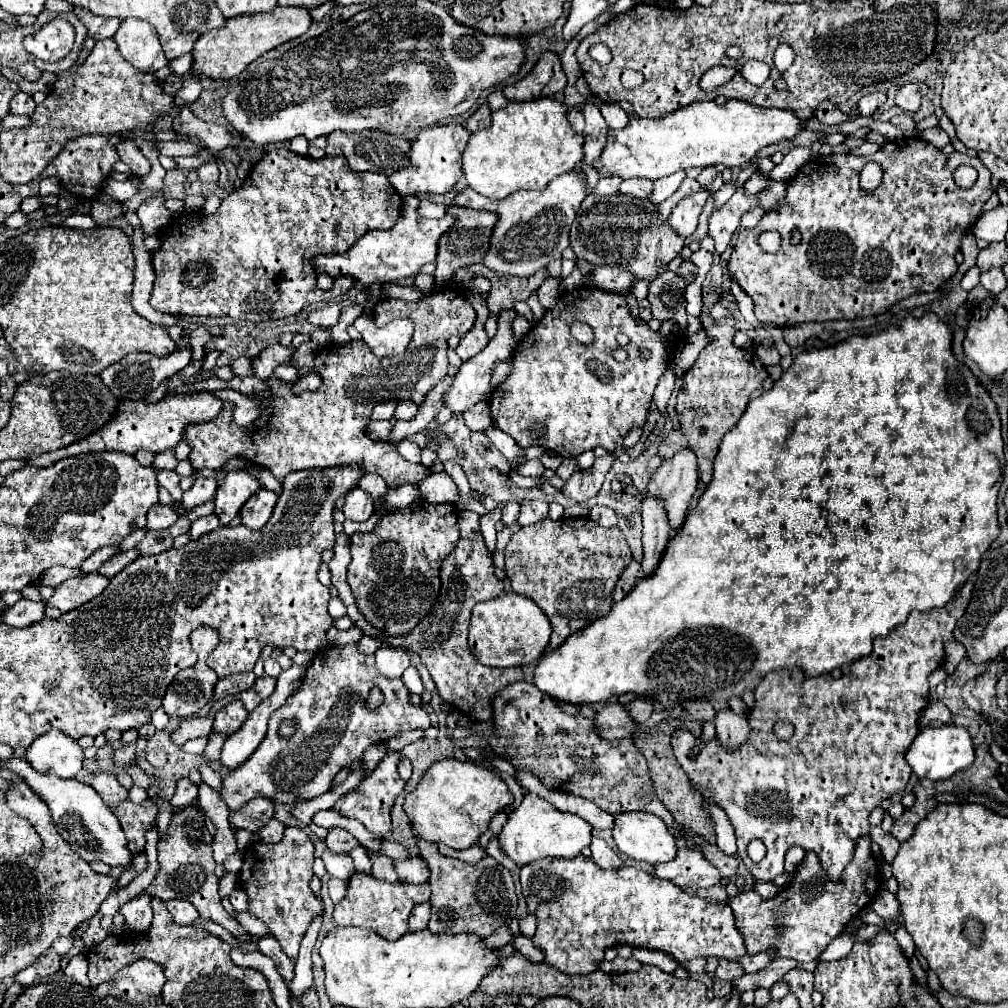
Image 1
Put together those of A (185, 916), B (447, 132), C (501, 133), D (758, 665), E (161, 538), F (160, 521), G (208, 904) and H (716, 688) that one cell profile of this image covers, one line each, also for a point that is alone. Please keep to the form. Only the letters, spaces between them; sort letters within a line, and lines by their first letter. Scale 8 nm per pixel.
A
B
C
D H
E
F
G

